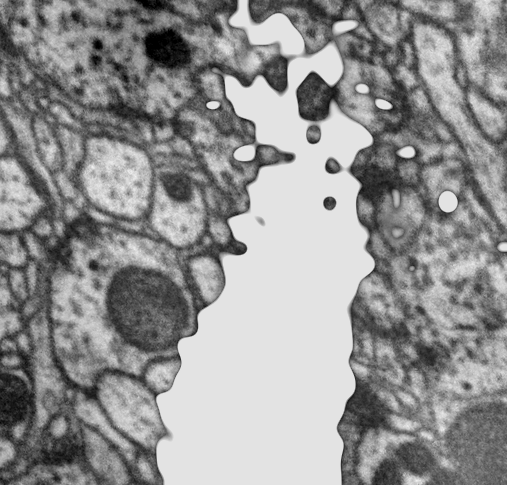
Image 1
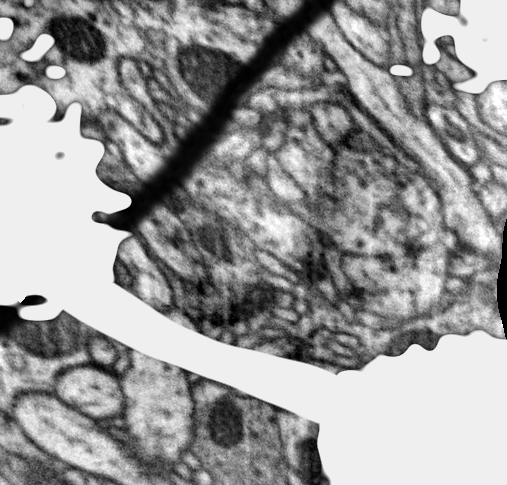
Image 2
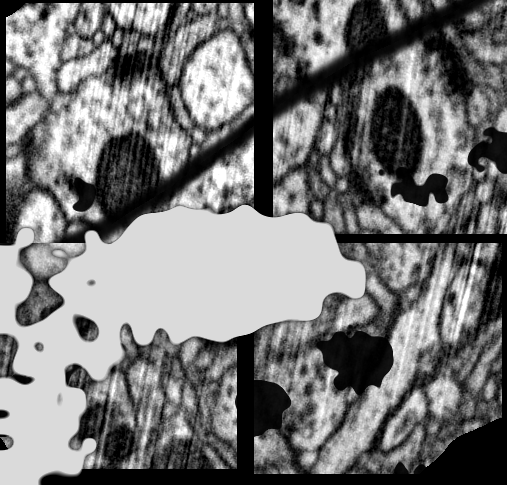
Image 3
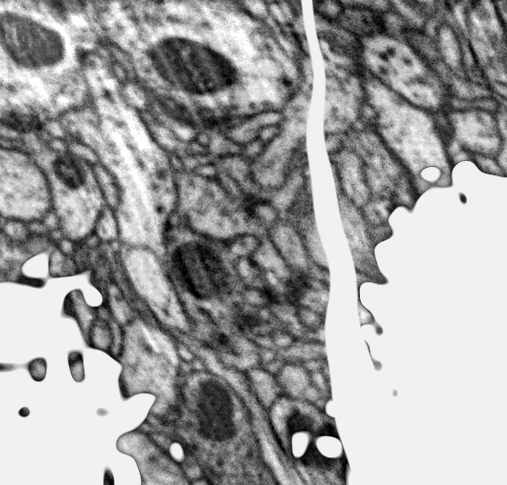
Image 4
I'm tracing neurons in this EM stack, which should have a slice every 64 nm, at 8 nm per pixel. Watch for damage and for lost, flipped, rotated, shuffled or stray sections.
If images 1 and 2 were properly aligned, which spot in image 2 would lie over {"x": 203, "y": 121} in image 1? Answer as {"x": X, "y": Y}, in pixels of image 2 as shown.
{"x": 128, "y": 124}

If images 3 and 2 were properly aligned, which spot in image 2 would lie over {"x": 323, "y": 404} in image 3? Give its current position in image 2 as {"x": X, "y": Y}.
{"x": 406, "y": 199}

